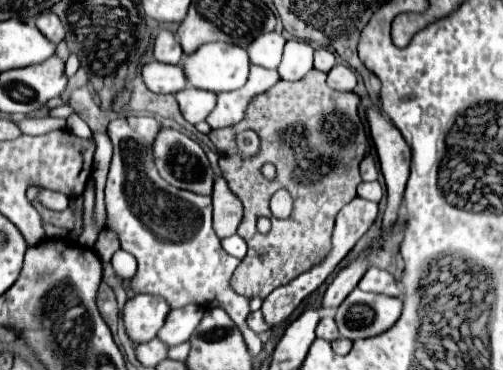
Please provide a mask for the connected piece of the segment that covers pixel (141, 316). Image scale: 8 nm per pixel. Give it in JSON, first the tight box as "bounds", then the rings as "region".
{"bounds":[121,295,169,343],"region":[[[135,295],[121,311],[123,327],[133,343],[147,343],[155,339],[157,331],[163,327],[169,305],[165,299],[155,295]]]}

